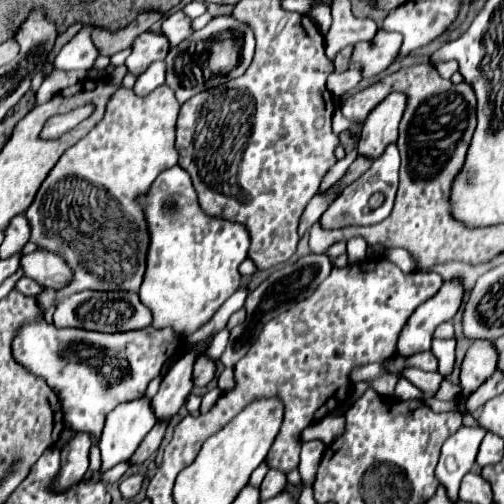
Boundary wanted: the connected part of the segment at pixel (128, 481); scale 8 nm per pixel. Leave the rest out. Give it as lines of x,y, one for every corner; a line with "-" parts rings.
130,474
128,478
124,478
124,480
122,480
122,484
120,484
120,492
122,492
122,498
126,498
126,500
134,498
134,496
138,494
138,490
140,490
142,478
144,478
142,474

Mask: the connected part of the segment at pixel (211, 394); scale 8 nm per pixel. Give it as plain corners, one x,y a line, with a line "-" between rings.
216,387
207,392
203,397
200,405
200,412
202,414
208,412
210,408
215,404
216,400
221,396
222,391

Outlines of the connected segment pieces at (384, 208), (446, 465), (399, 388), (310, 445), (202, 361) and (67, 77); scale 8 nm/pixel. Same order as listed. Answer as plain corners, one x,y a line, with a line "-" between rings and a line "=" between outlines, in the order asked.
390,144
386,152
378,160
374,160
372,166
356,182
342,190
342,194
320,216
318,224
324,230
336,230
346,226
372,226
386,220
394,208
394,196
398,190
398,168
400,168
398,148
396,144
=
462,426
454,436
442,446
442,456
436,466
436,478
446,488
450,500
458,499
458,488
466,472
472,470
482,438
486,436
484,428
=
400,378
400,380
398,380
394,396
398,396
398,398
404,400
404,402
408,402
408,400
418,400
418,398
426,398
426,394
424,394
420,388
416,388
412,382
408,382
406,378
=
310,440
310,442
302,444
298,470
300,470
304,486
312,486
314,484
316,472
318,472
318,464
320,464
320,458
322,458
324,450
326,450
326,444
322,440
=
198,356
194,362
194,372
192,372
192,382
194,386
206,386
214,378
216,366
208,356
=
54,70
52,76
46,76
40,90
36,92
36,106
48,102
52,96
61,92
62,90
82,82
85,80
86,72
60,72
60,70

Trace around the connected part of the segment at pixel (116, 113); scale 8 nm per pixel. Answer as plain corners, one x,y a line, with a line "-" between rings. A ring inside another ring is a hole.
166,84
158,86
154,92
142,98
128,88
118,88
108,100
104,118
82,140
68,148
50,170
24,216
28,218
32,228
30,242
34,242
40,250
60,254
72,270
72,280
70,284
56,290
42,288
42,292
38,294
38,302
42,308
56,306
64,298
80,290
138,292
146,268
148,228
144,222
144,214
134,198
146,192
162,170
178,162
178,152
174,148
178,110
180,104

